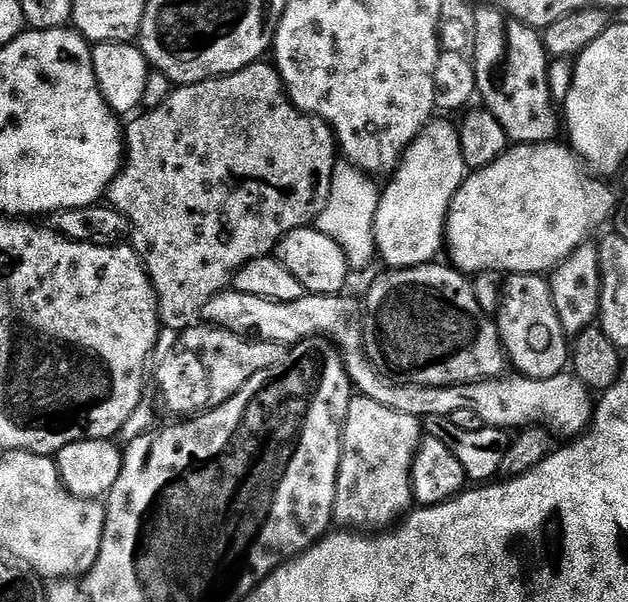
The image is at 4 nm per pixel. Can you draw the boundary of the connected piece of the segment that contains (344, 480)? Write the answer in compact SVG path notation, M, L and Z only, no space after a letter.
M364 393L353 398L347 409L347 417L341 433L341 460L339 461L339 477L333 506L334 520L342 528L383 529L410 510L414 502L413 486L411 485L413 452L417 450L422 438L422 420L417 419L414 415L387 409L387 405L379 405L379 401L369 398Z

